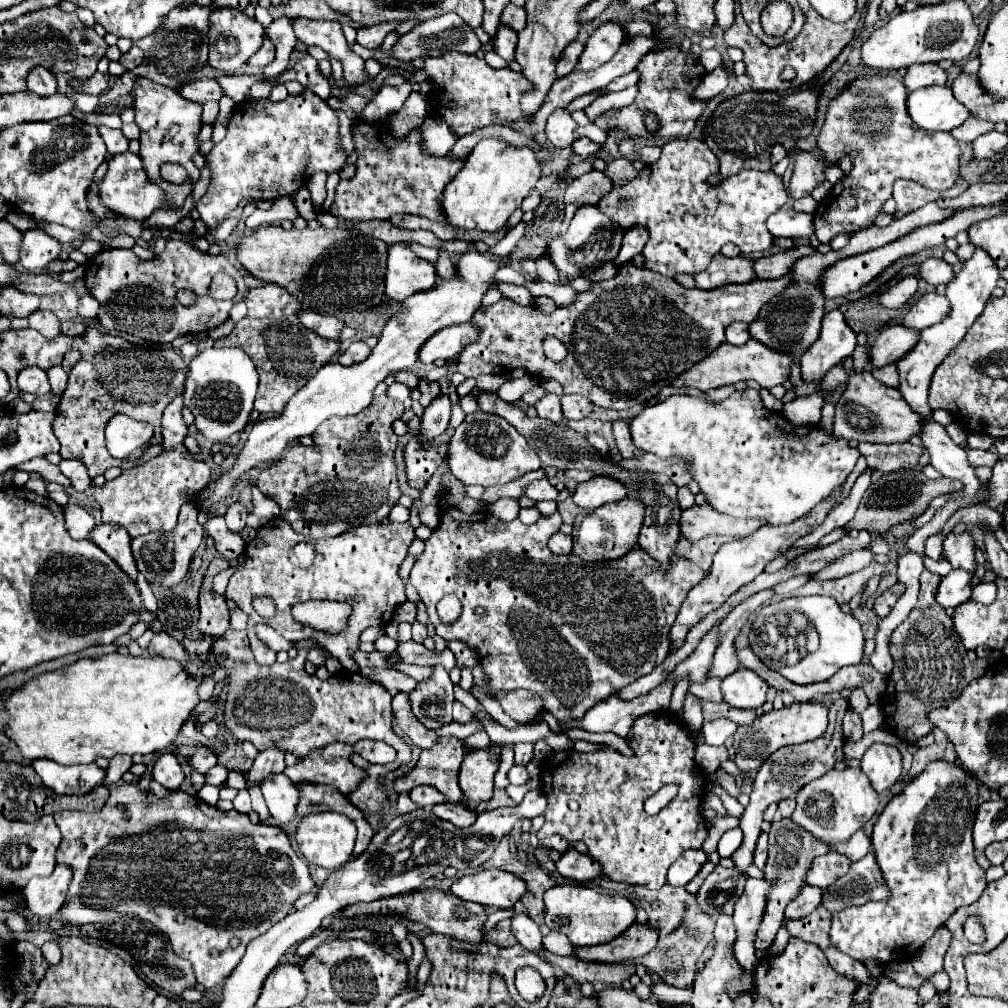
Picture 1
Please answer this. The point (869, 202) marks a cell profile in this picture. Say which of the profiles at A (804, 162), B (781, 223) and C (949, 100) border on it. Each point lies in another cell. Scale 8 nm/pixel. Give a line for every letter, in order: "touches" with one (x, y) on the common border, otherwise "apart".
A: touches (828, 158)
B: touches (813, 223)
C: touches (915, 123)

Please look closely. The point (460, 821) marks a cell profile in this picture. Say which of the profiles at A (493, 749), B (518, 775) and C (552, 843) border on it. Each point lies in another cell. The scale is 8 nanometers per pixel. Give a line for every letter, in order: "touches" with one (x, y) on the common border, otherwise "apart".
A: touches (468, 805)
B: apart
C: apart

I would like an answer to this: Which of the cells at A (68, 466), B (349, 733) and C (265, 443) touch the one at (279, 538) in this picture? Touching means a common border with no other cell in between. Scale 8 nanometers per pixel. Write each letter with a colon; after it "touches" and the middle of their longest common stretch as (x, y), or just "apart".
A: apart
B: touches (253, 653)
C: apart

